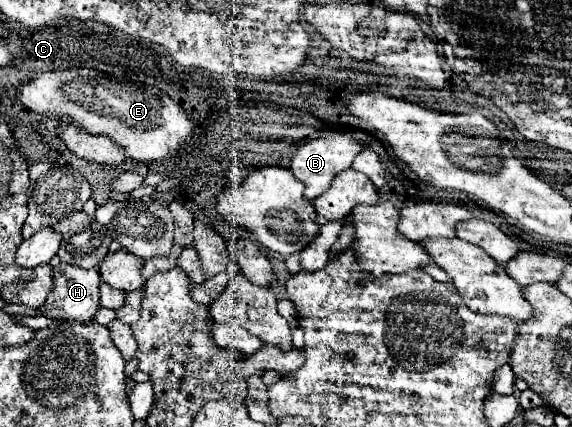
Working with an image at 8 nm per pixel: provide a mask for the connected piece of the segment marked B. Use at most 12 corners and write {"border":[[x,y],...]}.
{"border":[[342,133],[304,143],[290,171],[316,199],[362,145]]}

